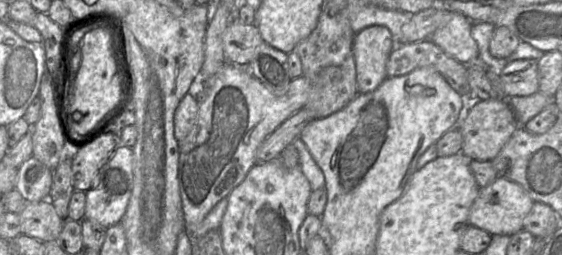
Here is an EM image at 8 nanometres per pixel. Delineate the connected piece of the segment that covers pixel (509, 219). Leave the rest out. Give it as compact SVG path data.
M498 176L491 184L480 189L470 210L469 225L485 230L490 235L511 237L523 230L524 219L533 204L532 198L519 184Z

